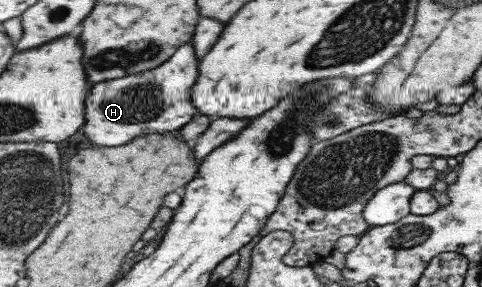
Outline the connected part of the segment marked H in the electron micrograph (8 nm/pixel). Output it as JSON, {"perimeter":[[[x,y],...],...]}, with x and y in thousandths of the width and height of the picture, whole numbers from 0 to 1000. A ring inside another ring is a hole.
{"perimeter":[[[378,157],[330,233],[191,296],[174,345],[170,470],[191,505],[245,512],[299,463],[369,456],[407,401],[390,334],[411,254],[409,220],[402,171]]]}

